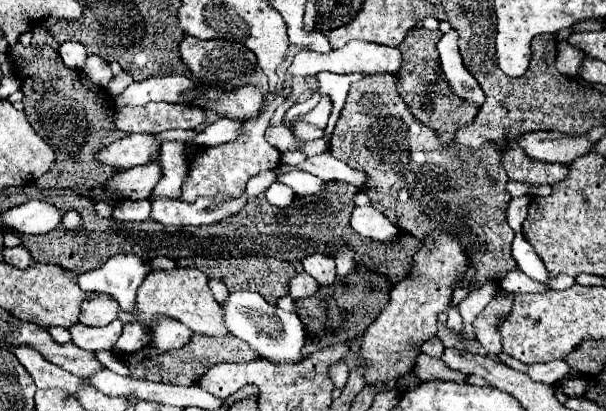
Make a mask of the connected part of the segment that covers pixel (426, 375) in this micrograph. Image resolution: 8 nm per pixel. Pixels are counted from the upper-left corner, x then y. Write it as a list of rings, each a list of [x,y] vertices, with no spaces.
[[[420,354],[416,358],[414,374],[424,382],[430,382],[430,380],[446,380],[446,382],[458,382],[458,384],[468,382],[466,374],[462,374],[458,370],[450,370],[442,360],[436,360],[426,354]]]

